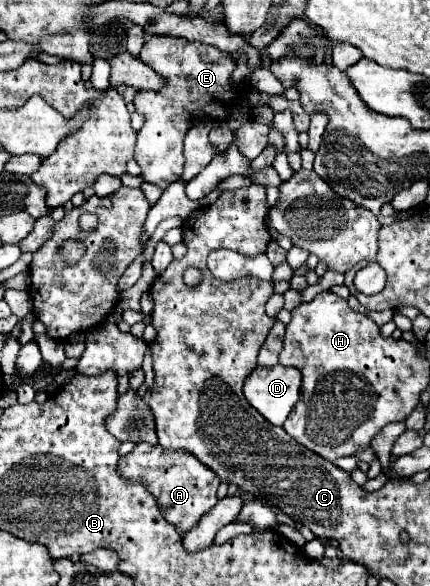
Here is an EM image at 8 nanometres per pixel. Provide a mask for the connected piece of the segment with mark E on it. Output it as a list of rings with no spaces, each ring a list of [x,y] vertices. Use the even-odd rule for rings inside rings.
[[[153,36],[145,42],[145,46],[139,54],[139,60],[143,64],[151,66],[163,78],[165,86],[161,90],[151,90],[151,92],[141,90],[141,98],[133,98],[135,110],[141,116],[145,116],[145,126],[139,130],[139,136],[137,136],[135,162],[141,166],[141,178],[145,182],[155,184],[161,190],[165,190],[169,184],[179,180],[183,174],[183,164],[185,164],[183,138],[189,132],[189,128],[193,126],[193,122],[201,116],[207,116],[211,120],[229,120],[231,116],[237,116],[237,114],[251,116],[251,106],[249,106],[249,100],[245,98],[249,88],[241,90],[239,86],[233,84],[233,70],[235,70],[237,62],[233,60],[233,56],[229,52],[217,50],[215,46],[207,46],[201,42],[189,42],[189,40],[171,38],[171,36]]]

